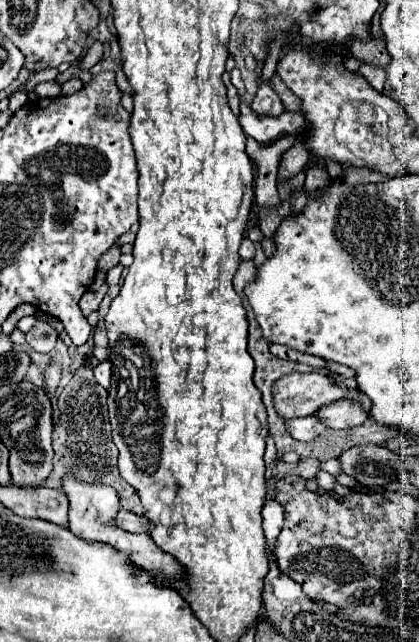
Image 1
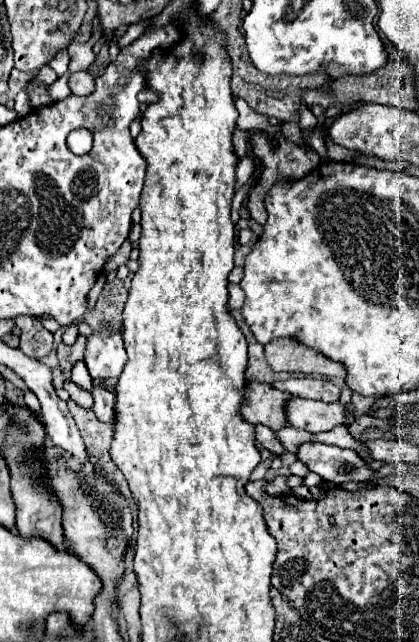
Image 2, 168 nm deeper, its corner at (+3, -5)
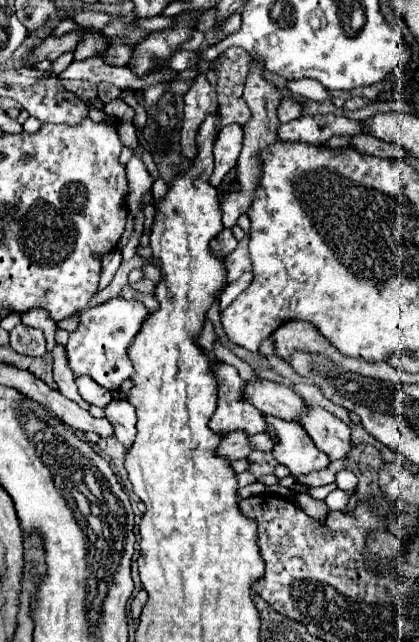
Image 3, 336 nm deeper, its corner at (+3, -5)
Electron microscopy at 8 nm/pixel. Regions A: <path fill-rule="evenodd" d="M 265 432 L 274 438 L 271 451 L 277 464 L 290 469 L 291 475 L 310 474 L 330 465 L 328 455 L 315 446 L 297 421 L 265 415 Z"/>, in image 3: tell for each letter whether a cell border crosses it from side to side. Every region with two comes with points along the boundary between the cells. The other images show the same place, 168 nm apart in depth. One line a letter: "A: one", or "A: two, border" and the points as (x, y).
A: one

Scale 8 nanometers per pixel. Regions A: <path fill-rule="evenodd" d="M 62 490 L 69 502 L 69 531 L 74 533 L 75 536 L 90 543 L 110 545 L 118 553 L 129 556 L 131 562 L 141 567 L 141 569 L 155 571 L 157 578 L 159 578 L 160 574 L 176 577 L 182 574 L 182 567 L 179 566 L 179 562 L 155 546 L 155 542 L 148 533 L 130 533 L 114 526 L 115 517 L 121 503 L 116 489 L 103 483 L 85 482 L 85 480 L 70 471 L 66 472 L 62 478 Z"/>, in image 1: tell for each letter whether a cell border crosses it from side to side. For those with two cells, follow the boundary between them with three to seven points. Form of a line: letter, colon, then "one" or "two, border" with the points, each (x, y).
A: one

